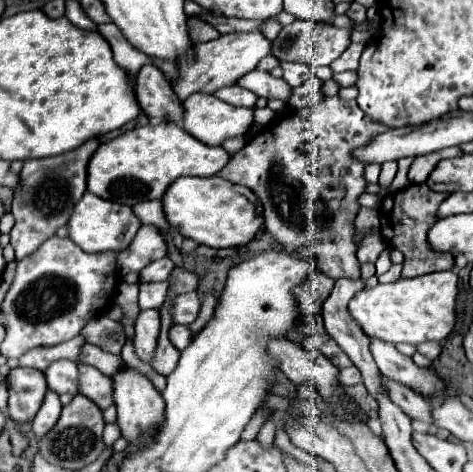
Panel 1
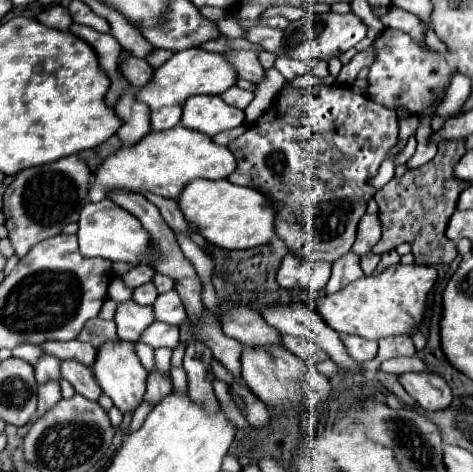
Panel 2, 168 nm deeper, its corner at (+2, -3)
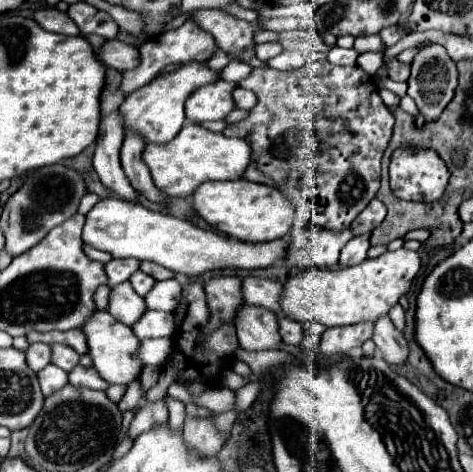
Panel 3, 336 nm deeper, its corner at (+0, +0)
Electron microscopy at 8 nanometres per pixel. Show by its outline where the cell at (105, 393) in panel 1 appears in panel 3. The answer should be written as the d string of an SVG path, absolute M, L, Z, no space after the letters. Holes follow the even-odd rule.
M52 344L50 348L52 348L52 362L66 372L70 372L80 360L80 354L74 352L74 348L70 348L66 344Z

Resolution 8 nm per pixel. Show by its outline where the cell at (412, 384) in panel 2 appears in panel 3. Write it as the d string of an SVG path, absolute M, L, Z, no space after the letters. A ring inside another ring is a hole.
M382 316L382 320L374 322L372 340L376 342L382 358L390 364L402 364L408 358L408 346L400 330L394 328L390 316Z

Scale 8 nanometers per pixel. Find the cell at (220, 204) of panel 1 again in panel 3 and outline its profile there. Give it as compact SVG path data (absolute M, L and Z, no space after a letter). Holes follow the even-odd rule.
M246 178L234 182L204 182L194 192L194 208L220 232L246 242L270 242L282 238L288 234L294 218L294 206L278 188L256 184Z

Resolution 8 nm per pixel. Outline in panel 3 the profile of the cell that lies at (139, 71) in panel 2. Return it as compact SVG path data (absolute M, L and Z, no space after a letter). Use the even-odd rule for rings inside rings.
M118 38L106 40L106 42L102 44L102 50L96 52L96 58L98 58L102 64L106 64L106 66L110 66L110 68L114 68L114 70L122 70L122 72L132 70L132 68L136 68L136 66L140 64L138 48L126 44L126 42L122 42L122 40L118 40Z

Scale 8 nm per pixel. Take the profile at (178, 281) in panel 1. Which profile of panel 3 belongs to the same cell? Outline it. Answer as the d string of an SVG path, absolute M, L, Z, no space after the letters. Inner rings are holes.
M144 260L144 262L140 264L140 270L146 272L146 274L150 274L154 280L168 280L168 278L174 278L174 274L172 274L170 270L162 268L160 264L150 264L148 260Z

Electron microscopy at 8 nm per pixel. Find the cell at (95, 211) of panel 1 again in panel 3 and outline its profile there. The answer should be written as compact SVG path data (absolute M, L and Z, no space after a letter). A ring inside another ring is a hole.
M104 198L88 214L82 232L82 240L98 250L112 254L114 258L138 258L156 262L172 272L182 272L186 276L198 278L206 272L222 268L266 268L270 264L282 262L286 258L286 240L274 242L242 242L230 236L220 236L212 230L194 226L190 220L174 218L170 214L154 212L138 202Z

